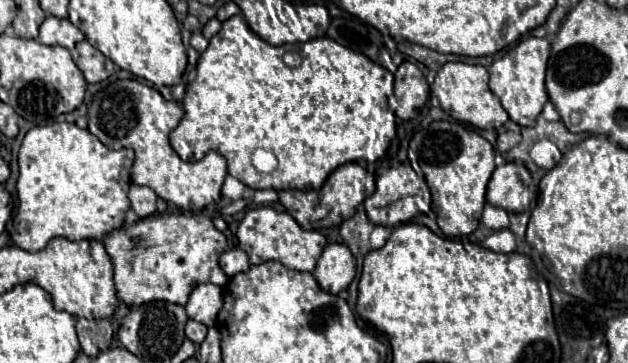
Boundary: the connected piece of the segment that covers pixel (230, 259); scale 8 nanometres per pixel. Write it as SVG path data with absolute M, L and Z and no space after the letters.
M237 247L225 251L221 255L219 263L221 263L221 269L225 271L225 275L229 275L229 277L235 277L237 273L247 273L251 269L247 253L241 251L241 249L237 249Z

